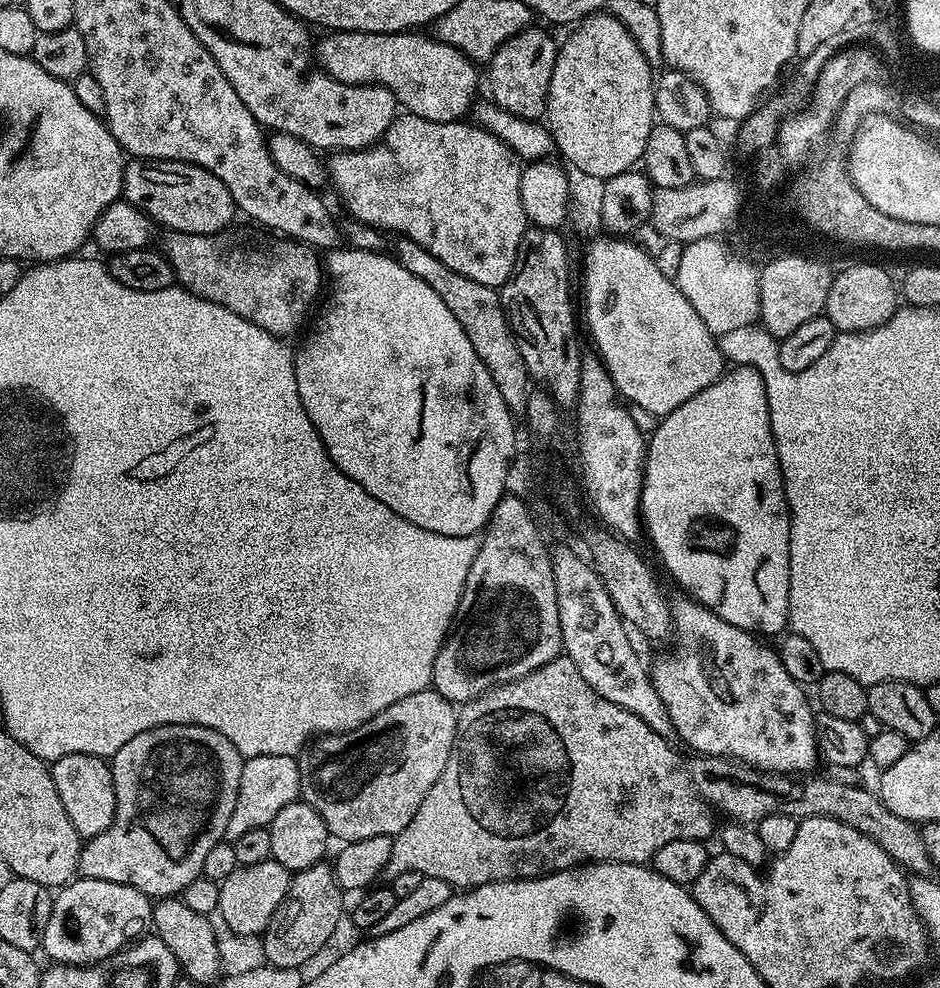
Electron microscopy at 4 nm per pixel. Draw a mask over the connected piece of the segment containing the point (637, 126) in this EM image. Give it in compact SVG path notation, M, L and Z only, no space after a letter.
M590 14L584 20L579 21L571 29L572 32L568 36L568 41L559 45L556 53L556 65L554 66L554 78L550 78L550 90L548 91L548 111L546 113L546 127L552 134L552 143L557 153L561 152L565 156L563 159L569 165L573 164L580 172L585 172L588 176L597 176L600 182L617 176L623 172L635 169L641 163L644 151L646 150L646 138L650 138L650 130L656 116L656 90L654 87L653 65L642 54L642 50L638 50L636 40L626 30L626 26L622 26L622 22L618 22L612 16L607 14Z

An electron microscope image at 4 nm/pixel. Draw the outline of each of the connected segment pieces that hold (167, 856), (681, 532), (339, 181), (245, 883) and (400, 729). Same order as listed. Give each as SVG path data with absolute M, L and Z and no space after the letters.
M167 724L154 730L146 730L138 734L138 738L130 738L122 750L118 750L110 757L110 767L114 778L114 794L116 795L116 809L111 826L106 831L97 836L91 837L80 849L79 875L86 880L101 880L102 882L118 882L126 886L134 886L142 894L149 898L176 898L183 893L190 882L194 882L202 875L202 862L214 850L214 846L221 843L226 837L226 825L230 823L230 814L234 814L234 802L238 802L238 782L242 782L242 766L245 757L240 755L240 751L218 730L210 730L206 726L197 724Z
M747 366L729 367L706 390L696 392L682 406L672 410L672 413L661 419L658 430L651 433L647 441L648 455L644 457L644 485L640 499L640 518L646 540L652 543L658 559L664 563L664 568L676 579L681 593L697 600L706 606L718 618L730 622L730 626L738 626L742 630L759 634L761 637L776 636L788 628L788 603L790 602L790 526L792 518L788 515L788 499L784 493L784 479L780 473L780 463L776 453L776 443L772 437L770 426L770 410L766 398L766 386L758 374L758 370Z
M400 114L381 143L356 152L329 155L326 176L340 191L351 219L366 222L388 234L406 235L418 242L418 246L430 250L434 258L446 262L450 270L458 270L458 274L466 274L466 278L474 278L482 286L499 290L514 270L522 234L529 227L522 210L521 167L516 153L475 123L426 122L426 118Z
M273 859L257 862L254 866L237 866L225 880L219 881L218 916L224 919L223 927L236 935L259 937L266 930L274 910L278 910L282 898L286 898L292 878L293 873Z
M425 690L402 698L402 702L394 702L394 706L386 706L382 714L374 714L374 718L354 730L313 739L298 756L303 803L318 810L322 822L326 822L329 837L336 839L337 836L340 842L379 836L395 838L410 826L410 818L422 806L422 798L426 798L430 786L446 770L446 762L456 745L457 715L457 705L452 701L442 698L435 690Z

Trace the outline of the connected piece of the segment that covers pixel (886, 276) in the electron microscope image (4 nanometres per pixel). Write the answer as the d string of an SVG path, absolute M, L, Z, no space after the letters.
M852 264L837 271L832 278L830 294L826 298L823 315L834 322L837 333L869 332L882 326L897 310L898 284L884 268L876 264Z

